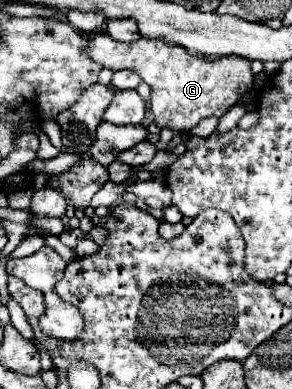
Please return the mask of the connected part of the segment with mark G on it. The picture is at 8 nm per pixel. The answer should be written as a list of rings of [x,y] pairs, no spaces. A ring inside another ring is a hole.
[[[91,31],[87,35],[87,45],[85,45],[85,53],[99,63],[101,67],[113,69],[113,71],[121,71],[121,69],[131,69],[135,71],[149,87],[151,87],[151,95],[155,101],[159,101],[159,113],[155,115],[155,123],[159,127],[169,127],[173,131],[189,131],[193,127],[197,127],[197,123],[205,117],[221,117],[229,107],[233,107],[237,101],[249,101],[251,99],[251,89],[253,89],[253,81],[255,75],[251,73],[251,61],[245,61],[243,57],[215,57],[209,59],[205,55],[199,53],[191,53],[181,45],[173,45],[173,43],[165,43],[165,41],[157,41],[157,39],[139,39],[135,43],[121,43],[115,41],[113,37],[109,37],[107,31]]]

